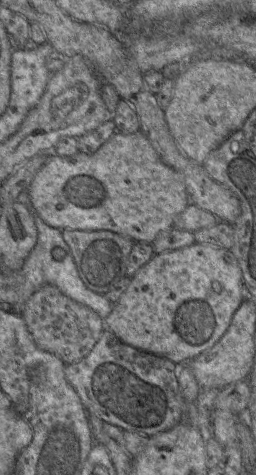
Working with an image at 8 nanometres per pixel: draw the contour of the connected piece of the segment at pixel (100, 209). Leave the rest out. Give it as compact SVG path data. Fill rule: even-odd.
M142 131L115 132L95 153L73 156L51 153L28 187L40 218L59 230L108 230L132 239L152 243L163 231L174 227L176 217L191 203L182 176L160 158Z

